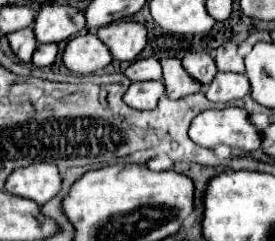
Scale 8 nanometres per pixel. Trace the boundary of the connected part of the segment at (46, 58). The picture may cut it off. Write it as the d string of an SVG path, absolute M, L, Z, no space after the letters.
M45 43L45 45L39 45L35 49L31 63L33 63L33 67L47 67L55 61L55 57L57 57L57 45Z

